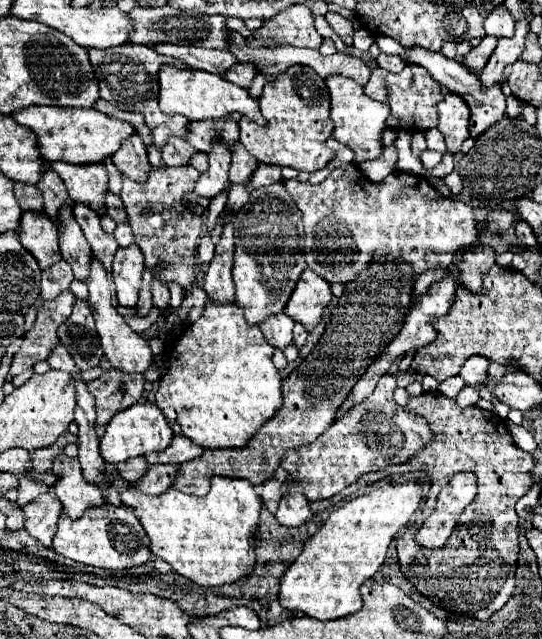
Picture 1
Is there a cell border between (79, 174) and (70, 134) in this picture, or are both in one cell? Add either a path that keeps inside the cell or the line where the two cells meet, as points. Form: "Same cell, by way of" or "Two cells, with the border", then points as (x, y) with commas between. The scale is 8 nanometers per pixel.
Two cells, with the border (50, 164), (54, 163), (55, 161), (66, 161), (67, 163), (72, 163), (75, 165), (89, 164), (90, 162), (103, 162)

